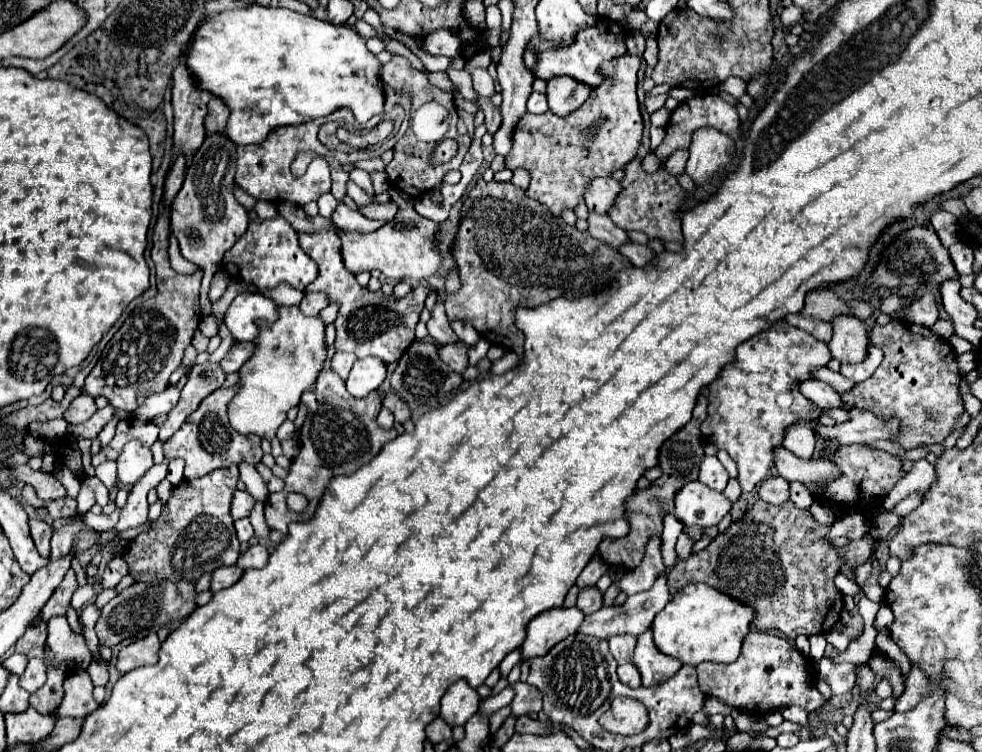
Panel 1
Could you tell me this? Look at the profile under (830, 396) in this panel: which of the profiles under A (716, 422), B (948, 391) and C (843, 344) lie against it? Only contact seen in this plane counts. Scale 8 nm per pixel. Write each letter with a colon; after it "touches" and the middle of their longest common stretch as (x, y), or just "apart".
A: touches (806, 396)
B: touches (845, 401)
C: apart

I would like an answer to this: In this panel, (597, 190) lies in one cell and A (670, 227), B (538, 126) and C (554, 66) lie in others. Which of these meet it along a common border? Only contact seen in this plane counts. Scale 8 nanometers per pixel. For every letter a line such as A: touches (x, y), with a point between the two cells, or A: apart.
A: touches (615, 197)
B: touches (589, 182)
C: apart

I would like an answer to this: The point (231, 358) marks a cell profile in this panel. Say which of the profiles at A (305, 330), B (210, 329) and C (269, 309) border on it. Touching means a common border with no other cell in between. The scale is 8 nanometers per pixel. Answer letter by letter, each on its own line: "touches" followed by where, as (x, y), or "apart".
A: touches (249, 357)
B: apart
C: touches (244, 341)

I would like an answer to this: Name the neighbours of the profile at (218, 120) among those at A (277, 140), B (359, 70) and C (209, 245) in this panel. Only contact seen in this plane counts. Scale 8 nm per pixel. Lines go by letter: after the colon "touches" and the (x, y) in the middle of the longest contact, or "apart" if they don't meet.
A: apart
B: touches (226, 107)
C: touches (215, 133)

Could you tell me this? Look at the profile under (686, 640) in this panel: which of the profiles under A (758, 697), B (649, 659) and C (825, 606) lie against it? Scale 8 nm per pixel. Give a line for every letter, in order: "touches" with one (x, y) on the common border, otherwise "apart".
A: touches (728, 662)
B: touches (663, 652)
C: touches (722, 595)

